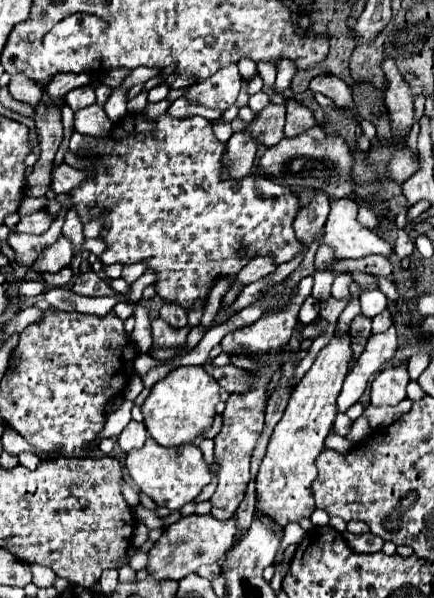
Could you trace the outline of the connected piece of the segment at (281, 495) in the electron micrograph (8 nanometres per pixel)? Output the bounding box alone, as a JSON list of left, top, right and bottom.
[257,339,353,527]

